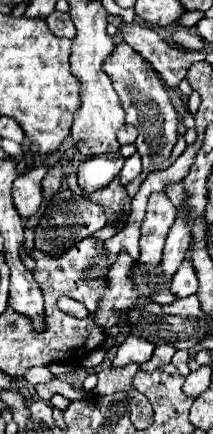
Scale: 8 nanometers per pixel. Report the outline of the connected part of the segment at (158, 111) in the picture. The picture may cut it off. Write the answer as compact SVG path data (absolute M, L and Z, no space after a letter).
M118 43L114 47L114 53L104 61L104 71L112 79L114 91L118 93L122 107L126 111L126 123L136 125L138 129L138 139L136 139L136 149L140 157L144 157L144 167L150 165L154 159L168 159L172 153L172 147L176 145L178 139L178 113L168 97L168 91L164 89L158 73L128 45L128 43Z

